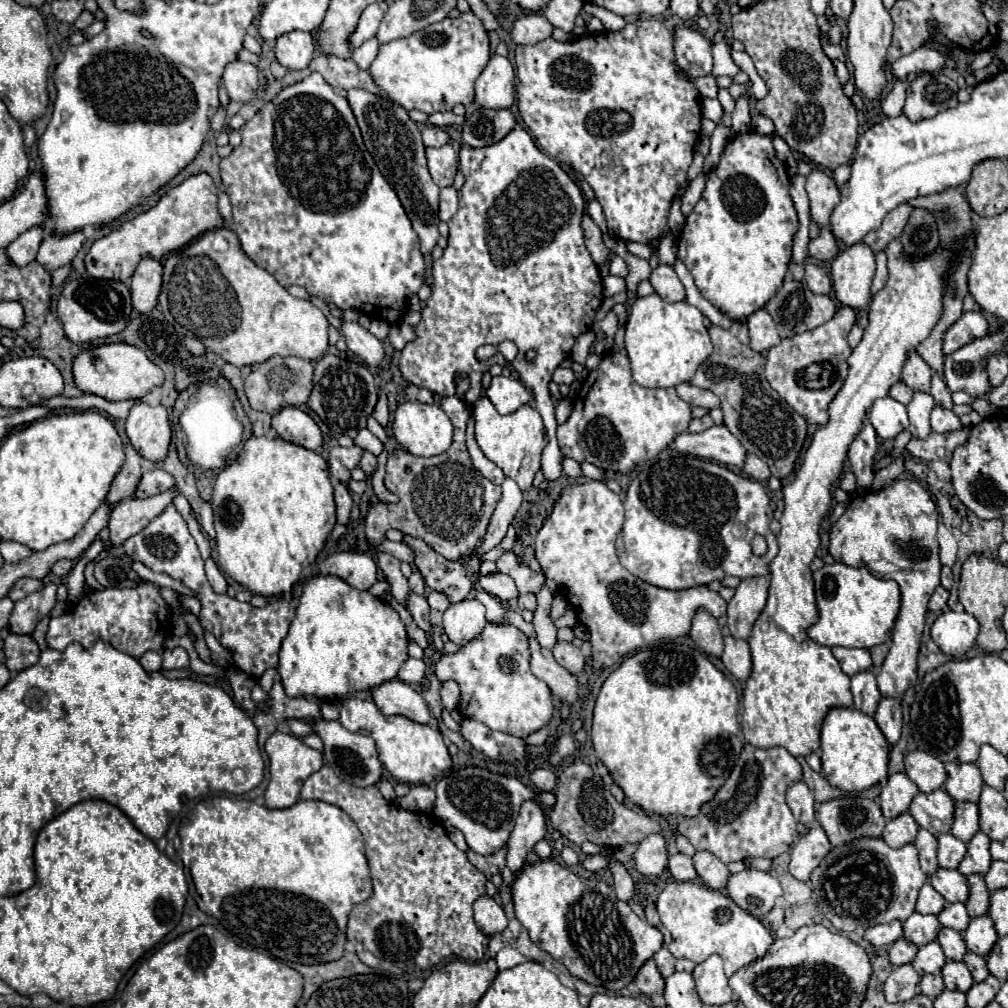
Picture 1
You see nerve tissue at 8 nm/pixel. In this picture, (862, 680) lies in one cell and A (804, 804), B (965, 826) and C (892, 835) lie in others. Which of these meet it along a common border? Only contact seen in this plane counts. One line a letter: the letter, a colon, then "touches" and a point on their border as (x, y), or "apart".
A: apart
B: apart
C: apart

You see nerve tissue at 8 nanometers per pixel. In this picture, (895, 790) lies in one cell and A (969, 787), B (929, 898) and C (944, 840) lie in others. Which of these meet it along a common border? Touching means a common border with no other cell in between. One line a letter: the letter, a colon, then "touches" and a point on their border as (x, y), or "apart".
A: apart
B: apart
C: apart

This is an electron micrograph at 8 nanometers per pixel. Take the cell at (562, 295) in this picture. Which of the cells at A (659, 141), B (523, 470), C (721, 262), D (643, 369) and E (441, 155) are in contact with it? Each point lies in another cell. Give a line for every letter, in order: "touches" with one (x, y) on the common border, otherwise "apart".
A: touches (544, 151)
B: touches (545, 432)
C: apart
D: apart
E: touches (458, 159)

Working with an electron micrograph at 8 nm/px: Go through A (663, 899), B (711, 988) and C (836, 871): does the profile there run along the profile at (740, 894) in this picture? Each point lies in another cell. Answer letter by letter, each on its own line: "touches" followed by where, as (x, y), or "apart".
A: touches (740, 906)
B: apart
C: apart

